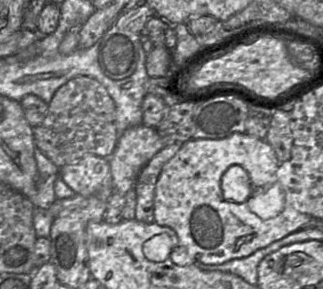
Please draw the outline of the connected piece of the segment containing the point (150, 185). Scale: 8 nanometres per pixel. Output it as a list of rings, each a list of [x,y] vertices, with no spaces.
[[[182,144],[164,146],[141,169],[134,186],[137,195],[136,220],[144,223],[154,222],[154,196],[158,177],[163,165],[178,152]]]

